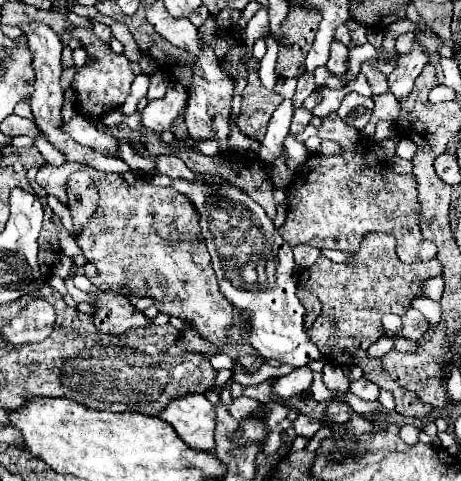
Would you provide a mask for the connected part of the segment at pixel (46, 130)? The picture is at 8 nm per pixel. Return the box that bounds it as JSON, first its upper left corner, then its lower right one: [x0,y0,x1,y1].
[21,24,129,174]

